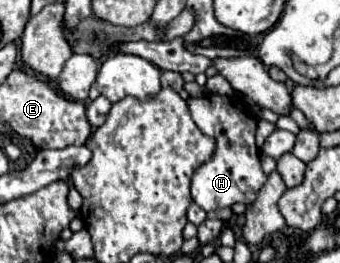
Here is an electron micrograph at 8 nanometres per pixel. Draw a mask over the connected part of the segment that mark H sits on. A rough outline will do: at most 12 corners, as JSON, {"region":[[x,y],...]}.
{"region":[[221,94],[189,98],[217,150],[191,180],[205,212],[249,206],[267,176],[257,116]]}

